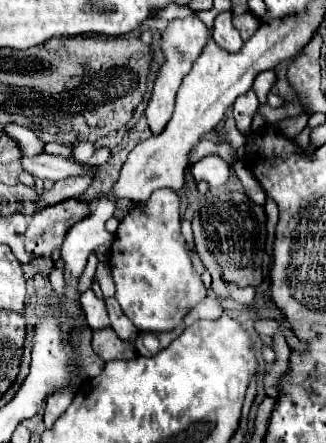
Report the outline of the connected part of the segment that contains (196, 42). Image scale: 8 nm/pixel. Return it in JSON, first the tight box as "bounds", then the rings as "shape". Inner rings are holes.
{"bounds":[145,17,211,135],"shape":[[[195,17],[173,19],[173,21],[169,21],[169,27],[163,31],[163,45],[161,47],[163,47],[167,61],[161,67],[161,73],[159,73],[155,87],[153,87],[153,97],[145,109],[145,117],[147,117],[147,123],[149,123],[153,135],[159,135],[165,129],[167,121],[171,119],[173,107],[175,107],[175,93],[177,93],[183,77],[191,71],[193,61],[201,55],[209,37],[211,37],[211,29],[207,29],[205,23],[201,19],[195,19]]]}

